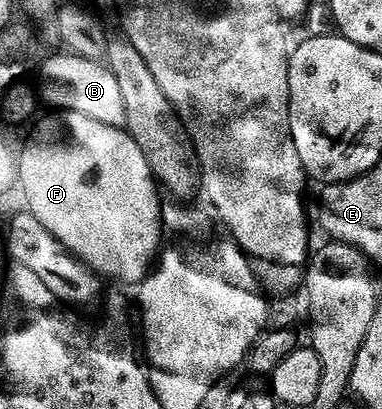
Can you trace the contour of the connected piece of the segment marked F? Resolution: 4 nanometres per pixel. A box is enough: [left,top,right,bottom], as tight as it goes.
[17,112,165,284]

